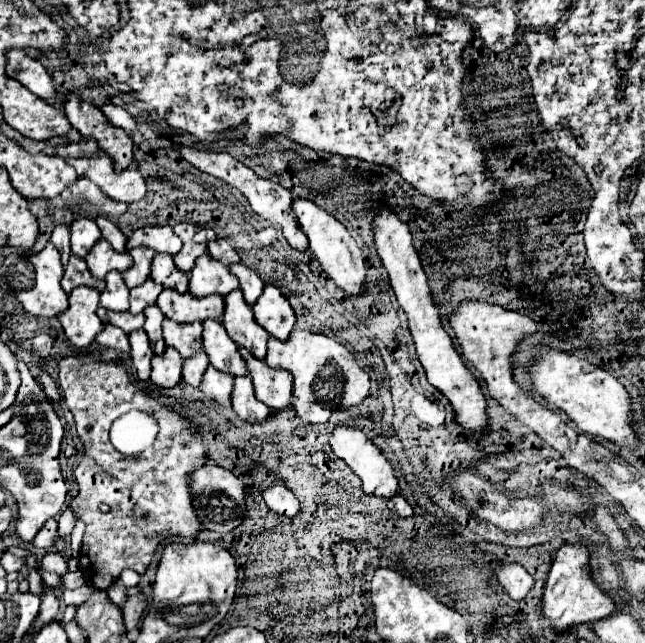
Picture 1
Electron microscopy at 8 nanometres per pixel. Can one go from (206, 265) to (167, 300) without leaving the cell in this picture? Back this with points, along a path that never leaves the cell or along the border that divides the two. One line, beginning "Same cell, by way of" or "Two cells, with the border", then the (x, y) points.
Two cells, with the border (189, 292), (192, 295), (195, 295), (197, 298), (202, 298), (206, 297), (206, 295), (213, 294), (223, 296)

